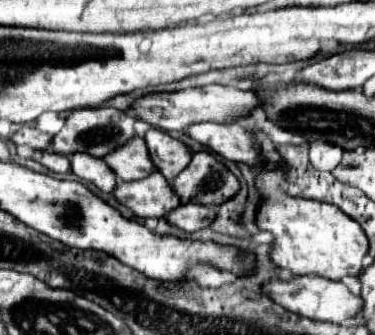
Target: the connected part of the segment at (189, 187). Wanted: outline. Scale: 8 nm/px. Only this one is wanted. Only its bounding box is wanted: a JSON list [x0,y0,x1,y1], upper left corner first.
[170,151,240,205]

